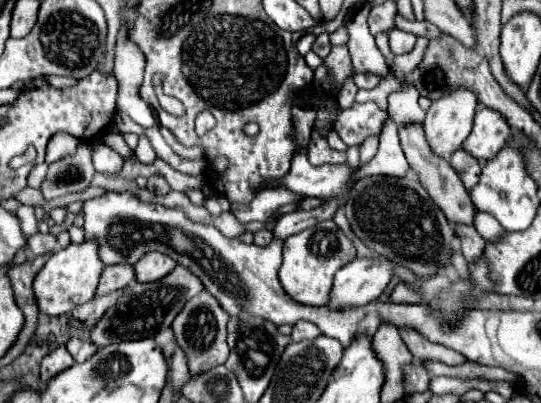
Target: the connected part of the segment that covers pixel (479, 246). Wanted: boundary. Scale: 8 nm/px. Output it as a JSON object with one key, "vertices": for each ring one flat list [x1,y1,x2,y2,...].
{"vertices":[[450,223,450,225,462,243,462,253,464,253,466,261,476,261,484,253,486,241,480,237,480,233,474,227,466,227,460,223]]}

